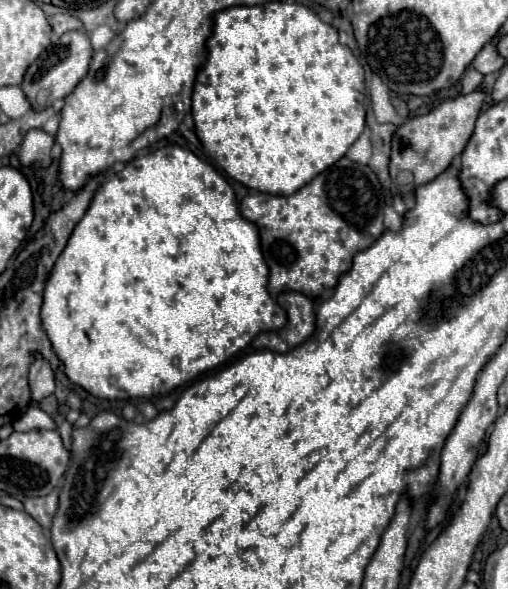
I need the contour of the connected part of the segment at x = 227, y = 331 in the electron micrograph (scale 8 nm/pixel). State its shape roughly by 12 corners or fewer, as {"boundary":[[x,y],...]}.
{"boundary":[[178,145],[98,187],[44,331],[102,399],[286,325],[256,225]]}

